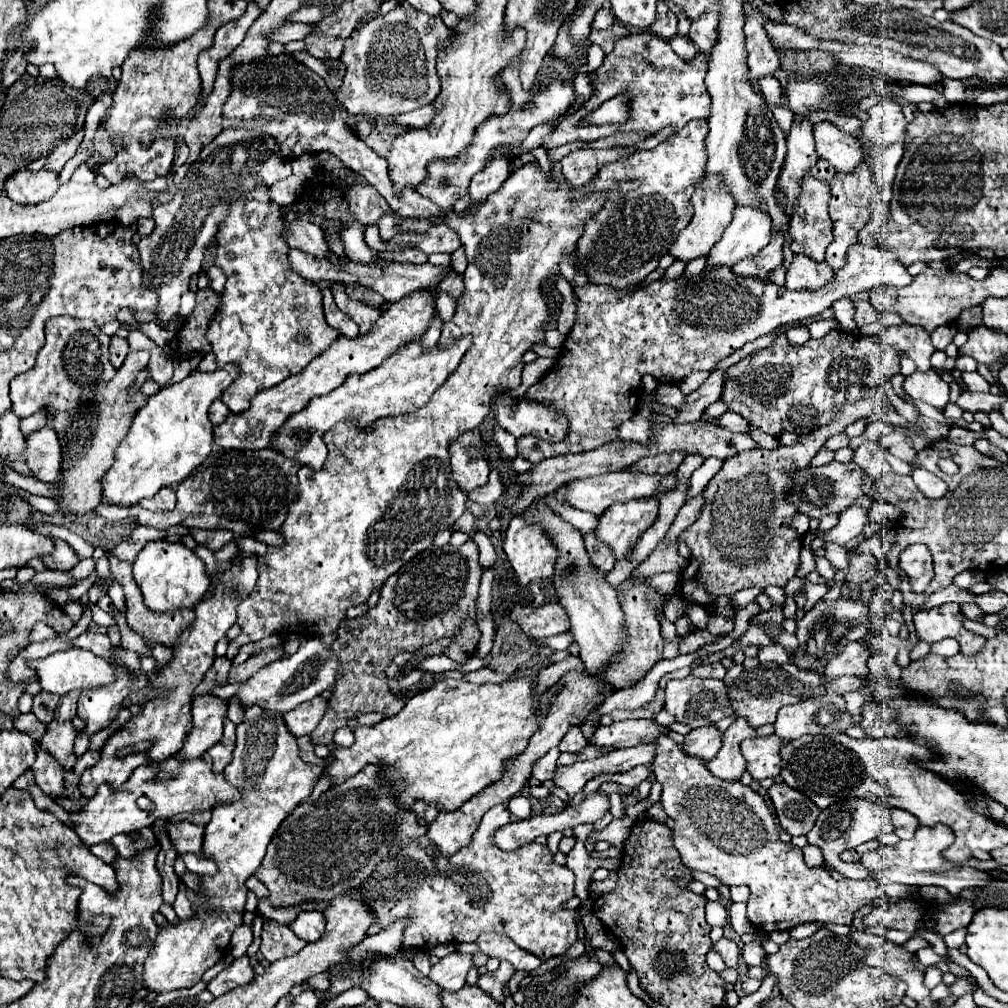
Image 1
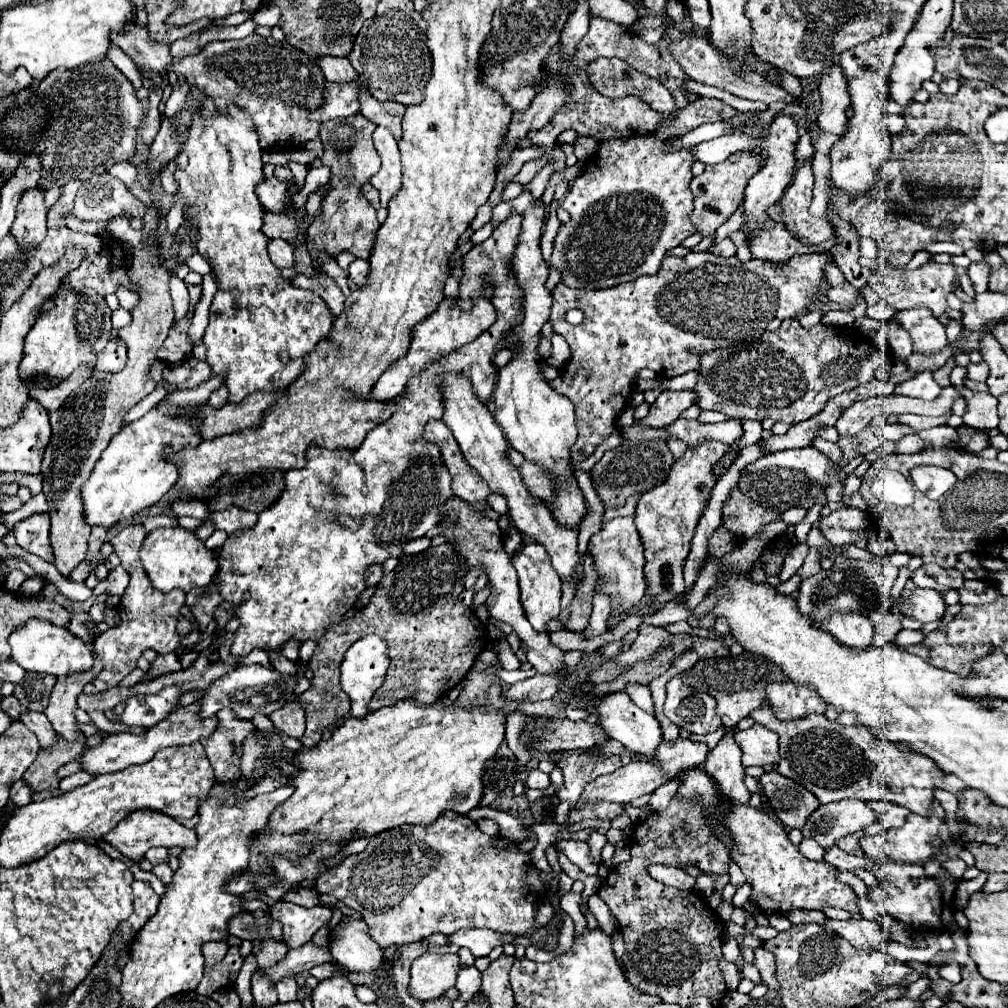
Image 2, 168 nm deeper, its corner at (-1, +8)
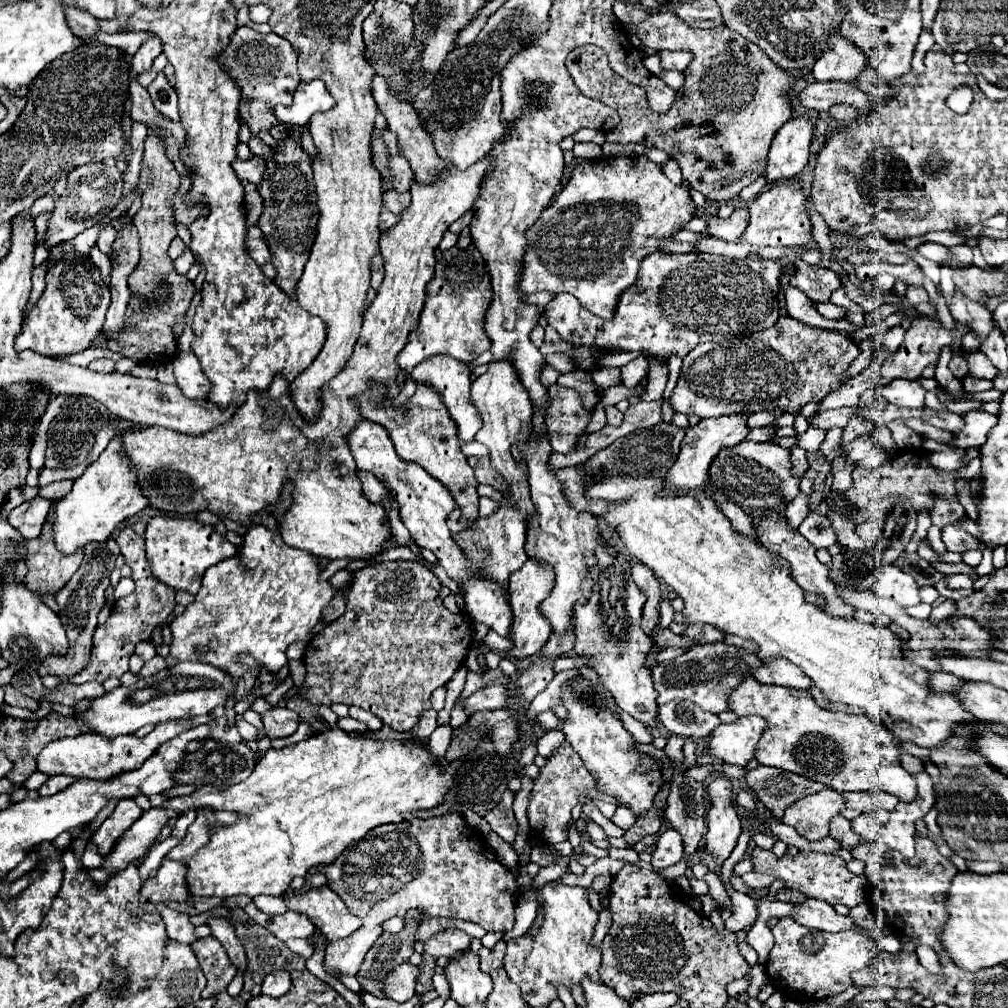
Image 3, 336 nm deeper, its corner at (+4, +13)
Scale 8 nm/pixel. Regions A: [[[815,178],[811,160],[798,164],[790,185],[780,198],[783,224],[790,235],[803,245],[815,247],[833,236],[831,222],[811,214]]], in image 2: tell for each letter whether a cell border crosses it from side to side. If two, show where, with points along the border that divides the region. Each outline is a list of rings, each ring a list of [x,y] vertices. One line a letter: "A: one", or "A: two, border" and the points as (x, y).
A: one

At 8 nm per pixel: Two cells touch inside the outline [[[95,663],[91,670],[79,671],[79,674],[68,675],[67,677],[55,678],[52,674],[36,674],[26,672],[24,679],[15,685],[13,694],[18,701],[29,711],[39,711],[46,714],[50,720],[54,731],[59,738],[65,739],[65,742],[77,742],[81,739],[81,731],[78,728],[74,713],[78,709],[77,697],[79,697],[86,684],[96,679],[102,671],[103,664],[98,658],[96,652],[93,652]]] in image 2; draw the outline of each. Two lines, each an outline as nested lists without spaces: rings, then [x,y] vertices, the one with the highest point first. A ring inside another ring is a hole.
[[[93,652],[95,663],[91,670],[79,671],[79,674],[56,678],[56,684],[50,695],[48,707],[43,711],[50,720],[54,731],[65,742],[77,742],[81,739],[81,731],[78,728],[74,713],[78,709],[77,697],[79,697],[86,684],[96,679],[102,671],[103,664],[96,652]]]
[[[26,672],[24,679],[15,685],[13,694],[24,708],[42,713],[48,707],[55,684],[56,678],[52,674]]]

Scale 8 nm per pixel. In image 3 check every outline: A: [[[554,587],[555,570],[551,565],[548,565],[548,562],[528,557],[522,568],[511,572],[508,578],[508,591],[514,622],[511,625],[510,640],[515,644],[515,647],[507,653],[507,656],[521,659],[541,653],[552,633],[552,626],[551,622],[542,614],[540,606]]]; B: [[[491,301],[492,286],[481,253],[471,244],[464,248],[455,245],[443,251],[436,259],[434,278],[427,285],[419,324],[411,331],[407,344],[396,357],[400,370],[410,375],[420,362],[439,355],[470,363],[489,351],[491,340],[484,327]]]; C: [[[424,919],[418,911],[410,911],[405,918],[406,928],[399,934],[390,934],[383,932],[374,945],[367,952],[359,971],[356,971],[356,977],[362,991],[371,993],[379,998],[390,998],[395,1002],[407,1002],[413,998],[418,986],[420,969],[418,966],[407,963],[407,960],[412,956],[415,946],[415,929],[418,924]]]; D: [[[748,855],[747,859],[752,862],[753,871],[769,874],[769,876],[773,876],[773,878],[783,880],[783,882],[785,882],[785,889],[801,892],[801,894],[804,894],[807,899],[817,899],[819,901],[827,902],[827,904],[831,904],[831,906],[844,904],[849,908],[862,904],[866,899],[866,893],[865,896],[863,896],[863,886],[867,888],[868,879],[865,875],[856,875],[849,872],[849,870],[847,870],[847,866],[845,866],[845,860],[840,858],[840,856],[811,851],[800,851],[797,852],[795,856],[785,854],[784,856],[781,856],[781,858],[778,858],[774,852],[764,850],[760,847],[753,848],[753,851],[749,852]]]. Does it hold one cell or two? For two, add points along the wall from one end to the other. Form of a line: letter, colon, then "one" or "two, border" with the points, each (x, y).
A: one
B: one
C: two, border (406, 963), (399, 964), (385, 978), (383, 992), (388, 997)
D: one

